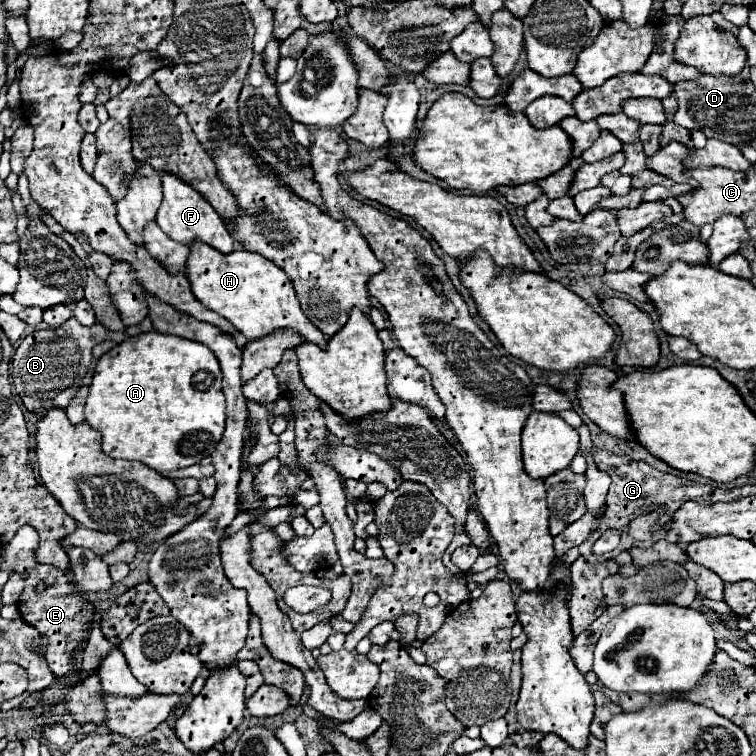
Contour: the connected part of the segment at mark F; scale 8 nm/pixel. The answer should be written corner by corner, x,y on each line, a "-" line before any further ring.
171,173
163,175
163,203
157,211
155,221
165,231
165,235
169,235
173,241
179,241
183,245
191,245
193,241
203,241
213,249
217,249
219,253
231,253
235,249
227,225
221,221
217,211
213,211
213,207
191,185
179,181

